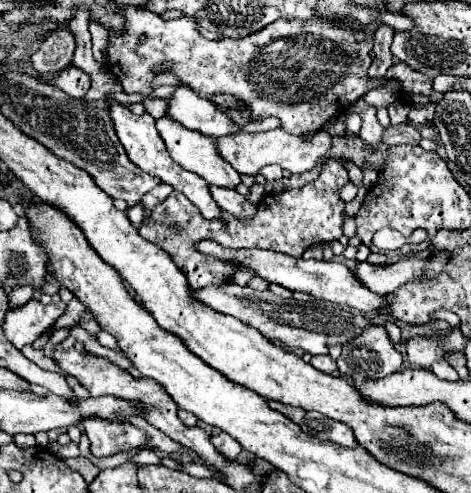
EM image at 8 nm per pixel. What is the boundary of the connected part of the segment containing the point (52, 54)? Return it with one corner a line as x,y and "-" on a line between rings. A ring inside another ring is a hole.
57,28
49,32
49,36
39,44
37,52
31,54
29,62
39,74
47,72
61,72
73,60
75,52
75,36
69,28

